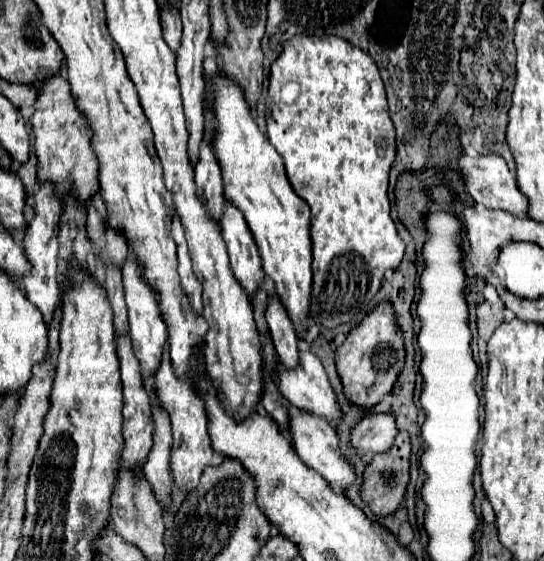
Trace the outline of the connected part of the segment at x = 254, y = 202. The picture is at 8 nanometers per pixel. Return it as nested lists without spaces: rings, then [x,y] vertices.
[[[220,74],[214,82],[214,96],[210,106],[216,114],[216,136],[212,138],[212,146],[222,166],[224,194],[234,206],[242,210],[256,240],[262,258],[262,270],[274,282],[280,300],[270,300],[266,310],[266,322],[282,366],[292,370],[298,366],[298,336],[292,324],[296,324],[296,328],[306,330],[312,320],[308,316],[312,294],[310,208],[292,190],[280,154],[266,140],[266,136],[260,134],[238,84]]]

